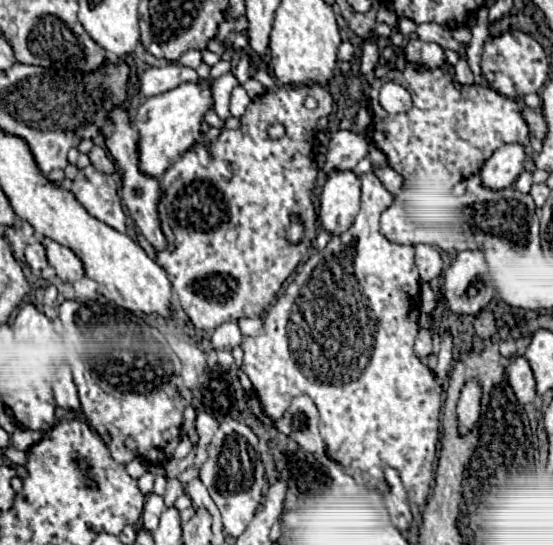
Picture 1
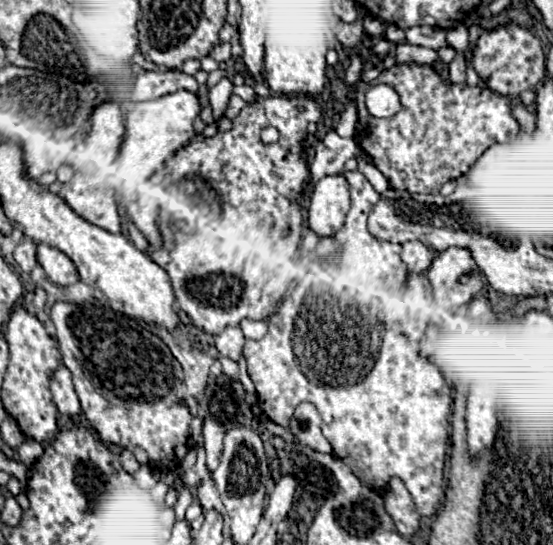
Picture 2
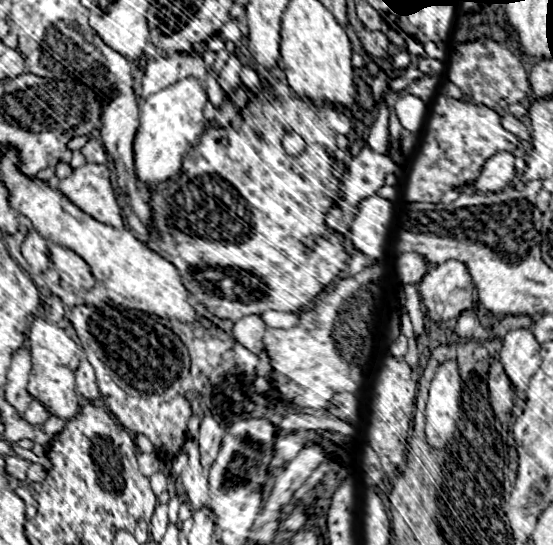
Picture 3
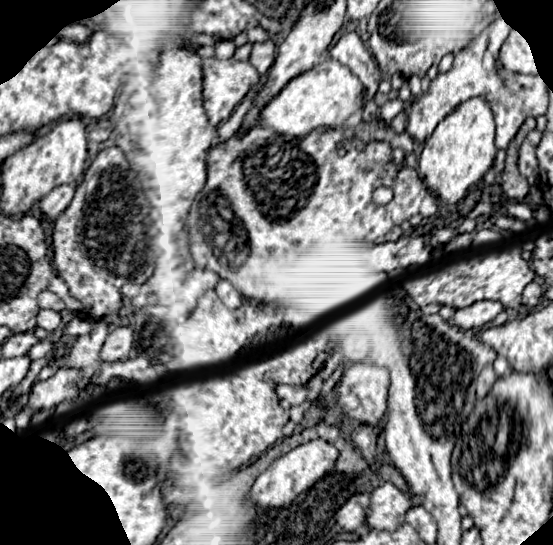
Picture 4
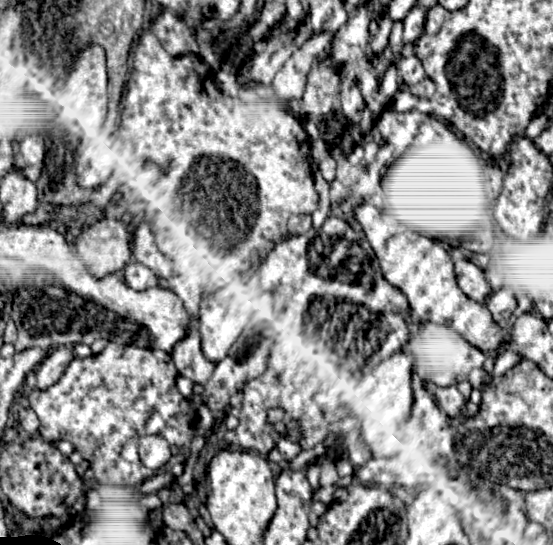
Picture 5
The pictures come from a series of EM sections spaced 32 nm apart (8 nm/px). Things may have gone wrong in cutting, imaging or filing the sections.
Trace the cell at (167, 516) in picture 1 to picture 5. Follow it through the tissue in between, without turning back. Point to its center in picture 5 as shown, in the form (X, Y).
(402, 0)

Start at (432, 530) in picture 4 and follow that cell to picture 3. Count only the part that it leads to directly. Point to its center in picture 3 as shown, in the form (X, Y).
(550, 327)

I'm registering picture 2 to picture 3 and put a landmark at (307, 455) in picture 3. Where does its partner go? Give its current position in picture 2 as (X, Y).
(287, 480)

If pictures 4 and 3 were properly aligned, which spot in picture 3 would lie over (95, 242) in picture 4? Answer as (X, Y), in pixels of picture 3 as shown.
(134, 377)

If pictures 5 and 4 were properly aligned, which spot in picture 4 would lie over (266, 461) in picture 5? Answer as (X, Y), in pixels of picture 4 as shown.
(418, 166)

